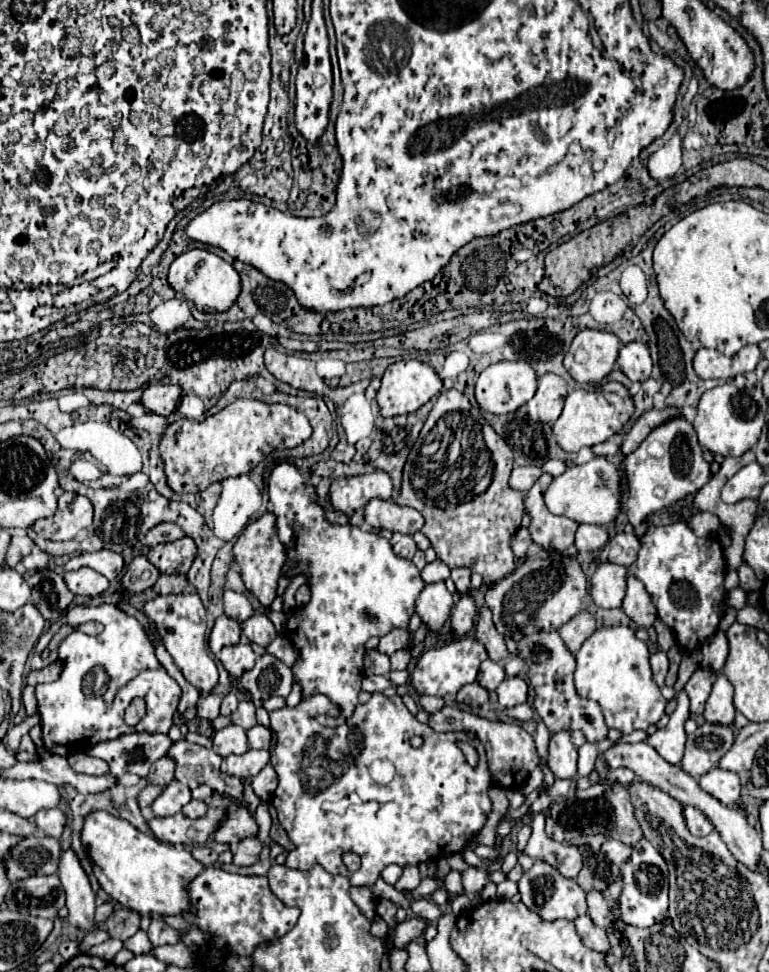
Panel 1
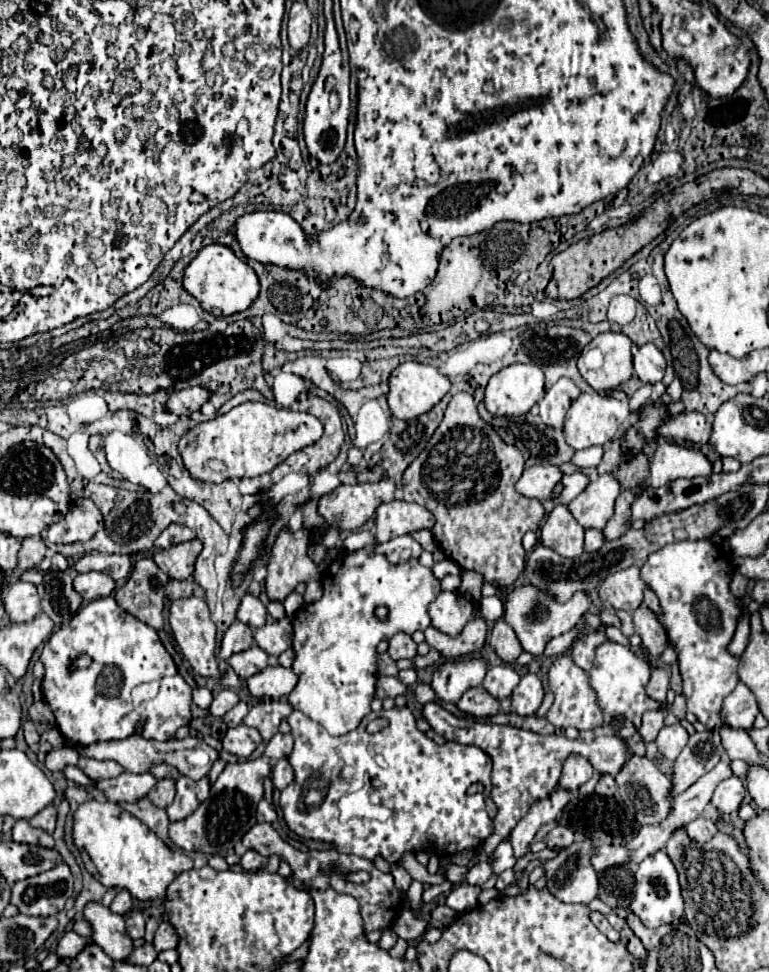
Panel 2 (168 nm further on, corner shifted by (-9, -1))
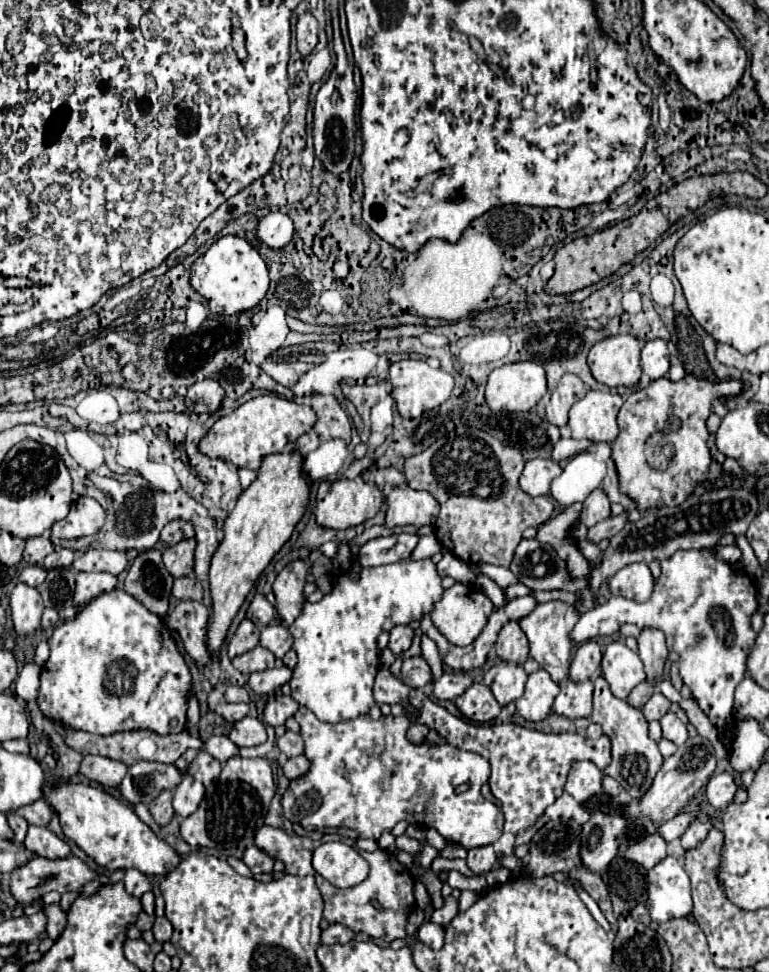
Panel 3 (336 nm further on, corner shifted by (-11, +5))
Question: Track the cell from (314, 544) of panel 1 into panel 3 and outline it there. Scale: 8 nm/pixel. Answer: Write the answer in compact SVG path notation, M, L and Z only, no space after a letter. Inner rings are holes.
M403 560L397 564L377 566L377 568L361 568L361 576L355 582L349 572L337 576L331 594L323 596L321 602L311 604L305 602L301 616L293 622L289 632L295 638L293 650L299 656L299 662L293 670L291 696L301 706L307 706L315 716L323 722L341 722L353 720L357 716L367 714L375 706L373 698L373 680L379 670L379 648L377 636L383 630L391 630L397 624L409 624L411 620L421 620L423 614L431 612L431 606L441 598L443 586L441 578L431 560Z

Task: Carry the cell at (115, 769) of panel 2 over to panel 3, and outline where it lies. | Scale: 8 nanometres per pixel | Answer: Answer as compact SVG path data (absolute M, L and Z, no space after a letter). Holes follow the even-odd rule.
M85 756L79 768L79 772L85 774L89 780L95 780L103 786L113 786L113 788L121 784L127 770L129 768L123 766L123 762L111 762L111 758L99 758L99 756Z

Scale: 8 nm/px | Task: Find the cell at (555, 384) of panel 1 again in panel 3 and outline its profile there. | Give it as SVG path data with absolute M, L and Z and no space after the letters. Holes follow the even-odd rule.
M565 374L557 388L551 392L551 400L547 404L547 420L553 426L563 428L567 424L567 412L569 408L585 396L585 386L581 382L581 378L577 378L575 374Z

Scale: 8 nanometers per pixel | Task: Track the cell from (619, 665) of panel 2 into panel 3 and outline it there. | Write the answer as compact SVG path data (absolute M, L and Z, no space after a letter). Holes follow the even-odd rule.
M623 642L607 644L601 662L601 672L611 686L611 692L621 700L625 700L627 694L639 682L645 680L641 658L637 656L637 652L629 650Z

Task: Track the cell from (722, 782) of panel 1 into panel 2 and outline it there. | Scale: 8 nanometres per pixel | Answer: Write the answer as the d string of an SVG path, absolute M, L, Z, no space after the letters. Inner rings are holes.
M731 776L727 780L723 780L715 792L713 792L713 798L711 798L711 804L721 812L721 814L731 814L731 812L737 812L743 798L745 798L747 790L741 782L741 778L737 776Z

